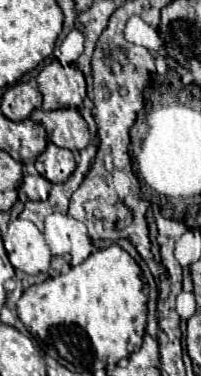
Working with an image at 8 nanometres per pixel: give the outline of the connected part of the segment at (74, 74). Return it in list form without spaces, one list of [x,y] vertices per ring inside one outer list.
[[[52,60],[40,70],[36,82],[44,96],[44,112],[58,108],[79,108],[87,95],[84,75],[74,64],[62,66],[58,60]]]

